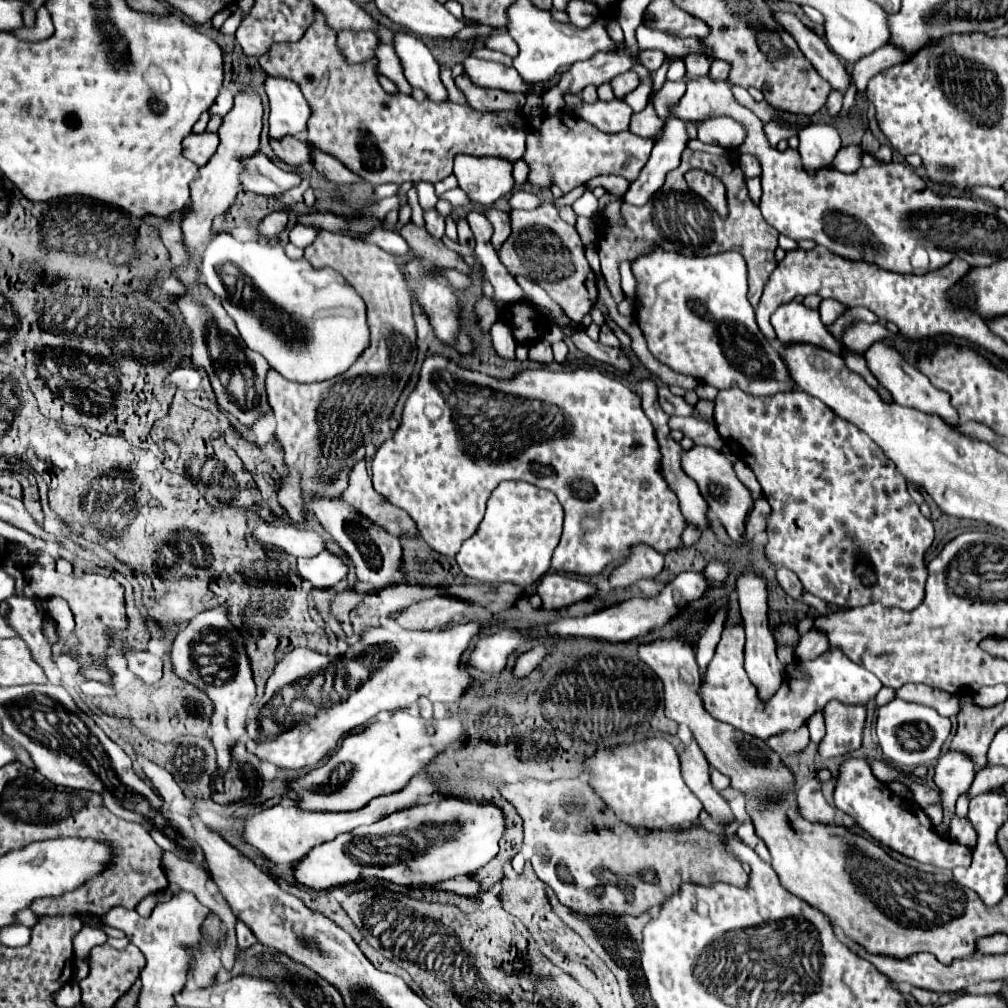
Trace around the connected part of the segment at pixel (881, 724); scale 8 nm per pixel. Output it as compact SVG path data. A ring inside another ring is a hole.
M895 698L877 710L879 746L885 754L885 758L897 766L915 768L919 764L935 760L939 756L939 750L941 750L945 738L949 736L949 732L951 732L949 718L939 716L933 708L923 706L923 704L911 704L911 702L903 702L903 700Z

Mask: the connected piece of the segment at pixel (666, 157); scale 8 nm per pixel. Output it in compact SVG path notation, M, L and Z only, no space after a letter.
M669 118L665 122L665 128L661 136L657 138L655 148L651 152L651 158L647 160L639 176L629 184L629 190L623 196L627 204L643 206L645 202L649 202L651 194L655 194L663 186L665 176L671 170L675 170L675 166L679 166L679 158L687 144L687 138L689 136L685 132L683 120Z

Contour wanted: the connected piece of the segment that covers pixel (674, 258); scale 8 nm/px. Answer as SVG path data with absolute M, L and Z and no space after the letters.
M653 246L647 254L641 254L635 262L631 262L631 270L633 270L633 276L637 280L635 298L639 302L639 308L637 308L637 302L635 302L635 320L637 320L641 332L645 336L645 340L647 340L649 352L659 362L667 364L675 372L689 374L689 376L697 378L699 382L705 382L705 384L709 384L709 386L713 386L717 390L729 390L735 384L745 394L749 394L749 396L763 396L763 398L765 396L775 396L777 392L791 392L791 390L795 390L795 382L793 382L793 378L791 378L791 374L787 370L787 364L783 360L783 354L773 344L769 344L765 338L761 338L759 342L757 340L745 340L743 338L743 336L763 336L763 334L761 334L761 330L759 330L759 326L755 322L755 310L753 310L751 302L747 300L747 266L745 266L745 258L739 252L721 252L721 254L709 254L709 256L685 256L681 252L667 252L661 246Z

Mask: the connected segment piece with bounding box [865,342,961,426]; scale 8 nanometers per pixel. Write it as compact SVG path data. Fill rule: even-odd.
M875 342L871 344L867 350L867 364L869 364L869 370L879 378L879 382L891 392L891 396L895 398L895 402L899 406L907 406L907 408L913 408L913 410L919 410L919 412L925 412L925 414L935 414L939 418L943 418L949 426L957 426L961 416L959 412L951 406L951 400L949 400L949 394L945 394L943 390L935 388L929 378L919 372L915 366L911 366L909 362L905 362L897 350L885 346L883 342Z

